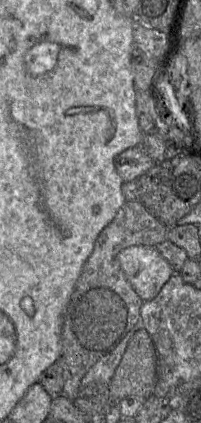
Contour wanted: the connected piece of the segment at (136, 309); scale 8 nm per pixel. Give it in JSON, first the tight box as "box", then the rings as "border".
{"box":[60,200,168,401],"border":[[[139,200],[125,201],[114,219],[97,237],[70,296],[63,319],[60,363],[63,374],[62,394],[73,401],[88,370],[110,353],[141,319],[144,302],[127,280],[118,254],[133,245],[157,247],[167,239],[168,229]]]}

